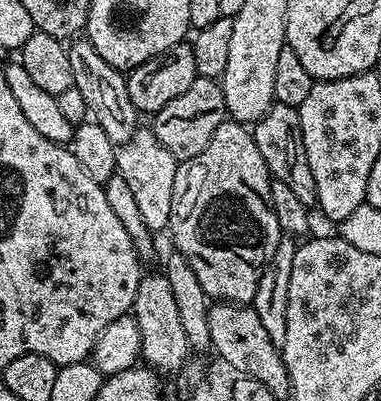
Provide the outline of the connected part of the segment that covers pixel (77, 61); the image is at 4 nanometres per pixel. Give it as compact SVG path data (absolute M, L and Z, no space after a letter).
M76 37L68 45L67 55L69 64L72 65L73 86L84 97L92 119L104 129L111 143L116 146L127 143L133 132L139 128L139 113L129 97L126 75L113 68L108 61L102 60L100 53L86 37Z

